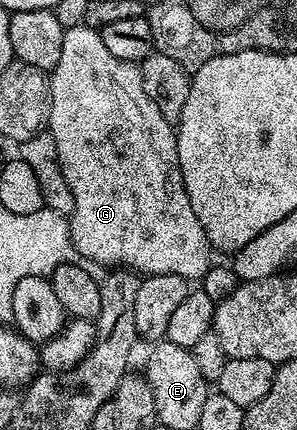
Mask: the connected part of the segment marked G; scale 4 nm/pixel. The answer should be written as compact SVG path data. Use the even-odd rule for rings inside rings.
M81 26L66 28L62 38L62 55L58 58L58 66L50 73L50 118L47 131L54 138L54 146L58 146L58 158L62 166L62 174L74 193L74 210L68 220L68 229L72 235L72 244L81 257L86 256L96 264L107 266L123 266L131 268L137 274L153 276L154 274L178 274L197 272L204 277L209 267L214 264L214 249L206 238L206 230L202 230L202 222L198 222L198 214L194 214L194 206L190 206L190 198L186 194L186 186L182 182L182 170L178 162L178 146L176 145L176 128L158 111L158 106L150 102L150 94L142 86L142 78L137 65L126 62L122 58L114 58L110 50L102 42L99 31L95 28Z

